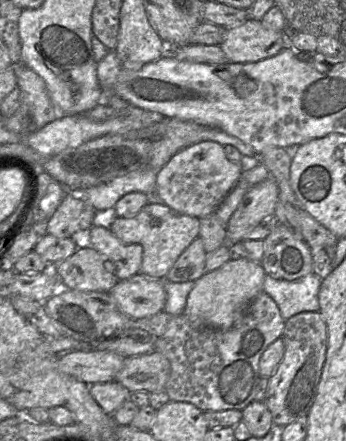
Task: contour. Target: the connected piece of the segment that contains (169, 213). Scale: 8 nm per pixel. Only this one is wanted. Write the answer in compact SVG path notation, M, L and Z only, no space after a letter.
M157 201L149 202L134 217L107 219L107 227L121 242L142 246L140 274L151 279L163 280L183 251L199 237L200 220L178 213L161 201Z

